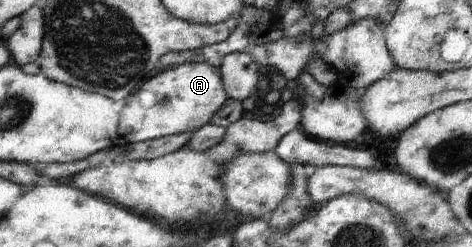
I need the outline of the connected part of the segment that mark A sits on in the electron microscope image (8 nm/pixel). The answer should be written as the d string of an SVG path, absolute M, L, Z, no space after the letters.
M183 63L171 69L162 69L125 98L124 107L120 109L119 138L114 146L126 147L133 143L195 132L210 124L210 118L226 103L226 99L228 96L219 67L207 63Z

